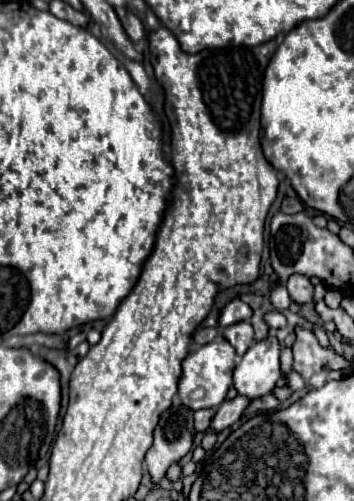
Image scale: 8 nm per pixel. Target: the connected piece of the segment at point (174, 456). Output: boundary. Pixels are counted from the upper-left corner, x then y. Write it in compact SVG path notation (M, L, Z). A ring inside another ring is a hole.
M179 397L161 415L155 427L155 441L145 455L145 467L151 475L151 483L159 485L173 463L179 463L193 447L193 411L189 411Z

